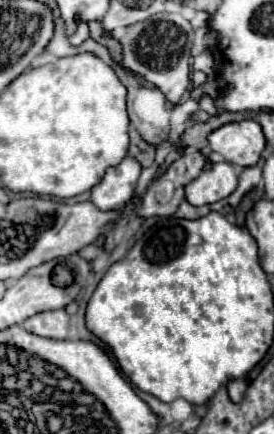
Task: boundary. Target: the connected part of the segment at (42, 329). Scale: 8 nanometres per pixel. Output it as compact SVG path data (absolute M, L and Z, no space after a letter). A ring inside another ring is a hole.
M65 310L41 312L41 314L35 314L35 316L27 318L21 326L25 330L37 334L37 336L63 340L69 334L69 314Z

